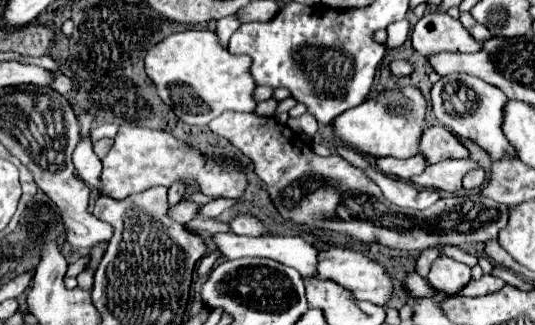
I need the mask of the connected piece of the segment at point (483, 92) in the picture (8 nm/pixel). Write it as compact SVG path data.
M462 75L462 81L476 91L476 95L478 95L478 109L472 111L472 113L468 113L468 115L450 115L450 113L446 113L444 101L442 101L442 97L440 97L442 89L440 89L440 81L438 81L438 83L434 83L434 87L432 87L432 105L434 105L432 111L434 111L436 119L438 119L448 131L456 133L458 137L466 137L466 139L476 141L482 149L486 149L486 151L490 153L492 161L498 161L498 159L502 159L504 155L516 157L514 147L508 143L508 139L506 139L504 133L502 133L502 117L504 117L502 109L504 109L506 101L508 101L506 95L504 95L498 87L492 87L492 85L488 85L486 81L482 81L482 79L478 79L478 77L472 77L472 75Z

